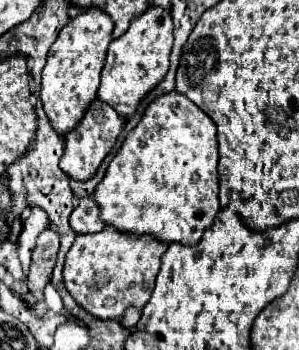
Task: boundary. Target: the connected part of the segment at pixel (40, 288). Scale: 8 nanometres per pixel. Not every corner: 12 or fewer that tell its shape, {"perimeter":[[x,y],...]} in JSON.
{"perimeter":[[58,232],[38,236],[28,272],[28,288],[44,300],[60,248]]}

